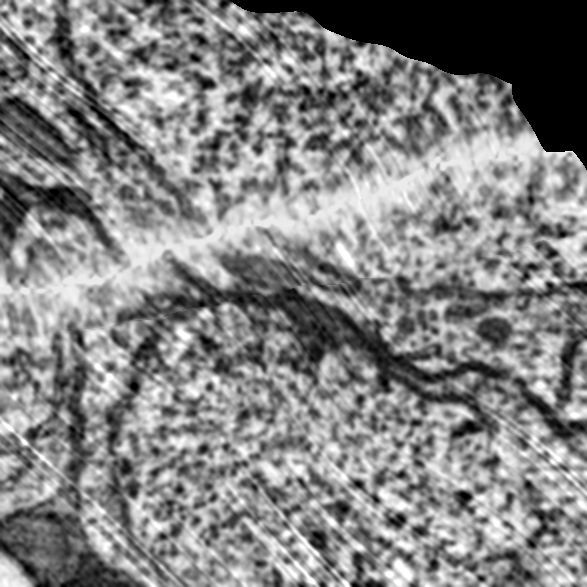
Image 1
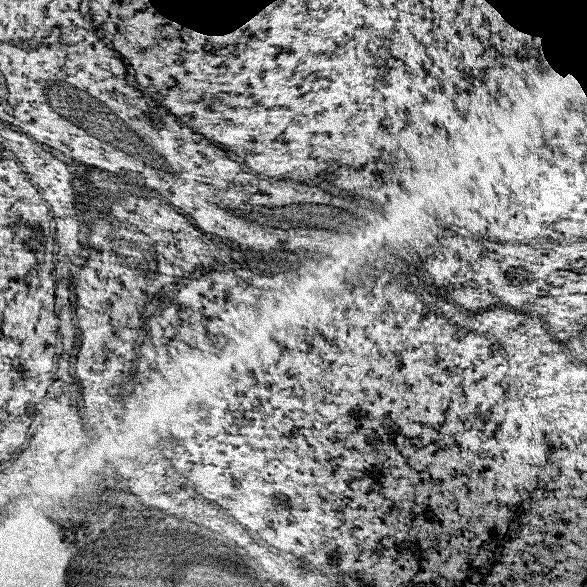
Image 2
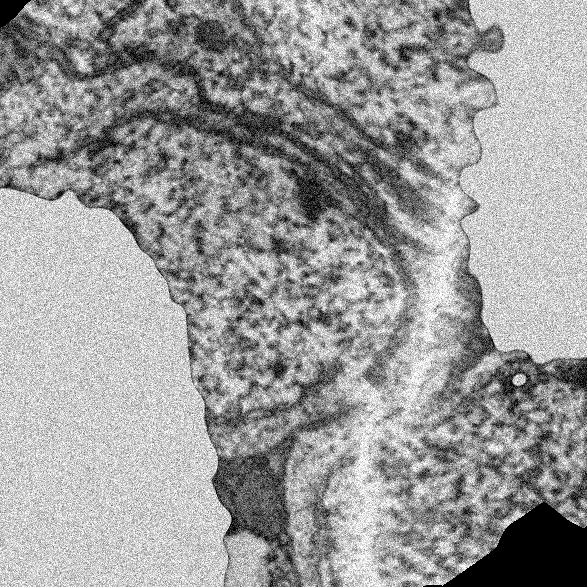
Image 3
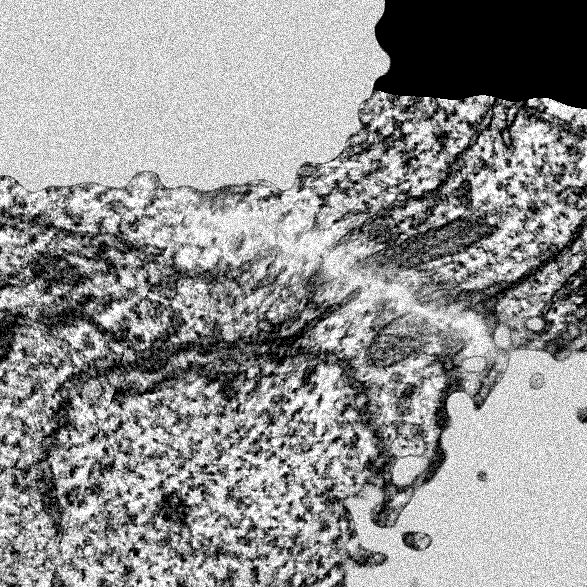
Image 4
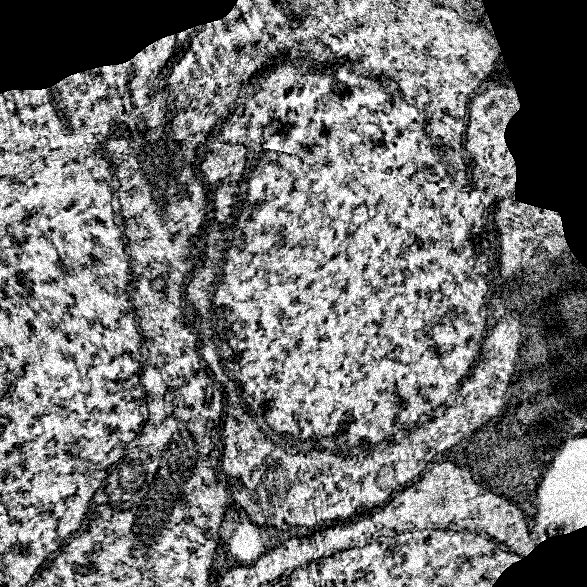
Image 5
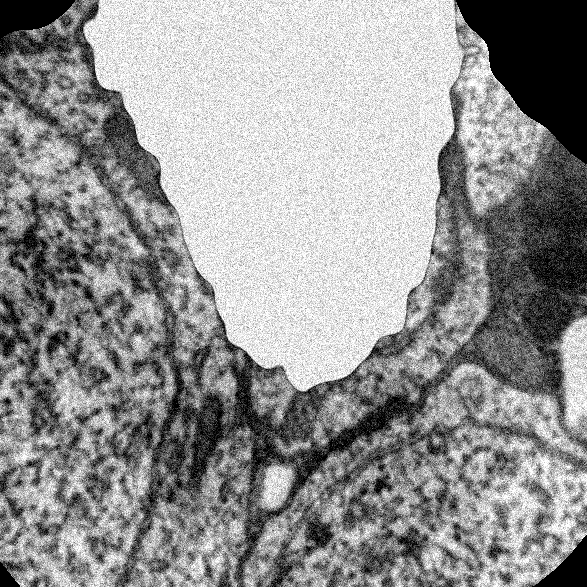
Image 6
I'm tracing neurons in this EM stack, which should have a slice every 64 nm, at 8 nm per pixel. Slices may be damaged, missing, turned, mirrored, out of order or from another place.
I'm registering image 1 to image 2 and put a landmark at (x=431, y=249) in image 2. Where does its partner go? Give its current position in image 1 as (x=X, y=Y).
(x=387, y=319)

